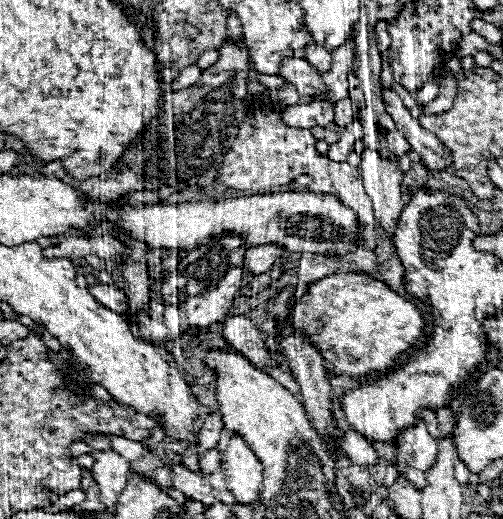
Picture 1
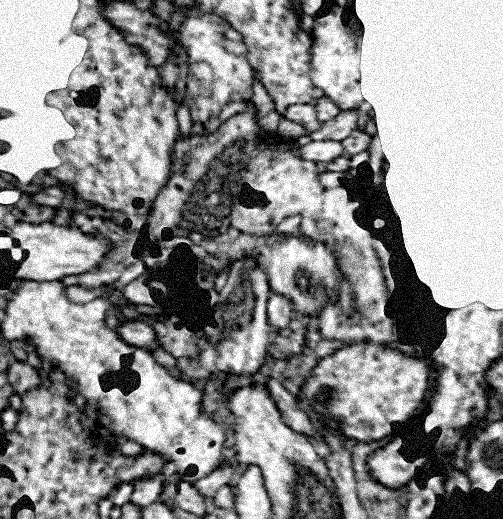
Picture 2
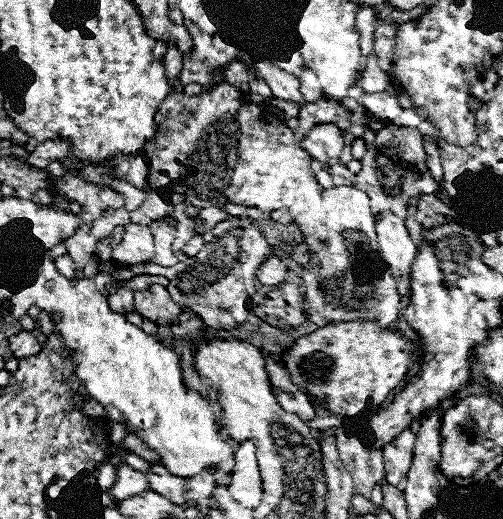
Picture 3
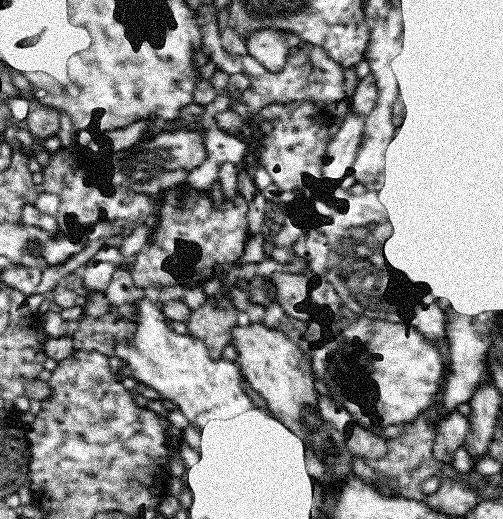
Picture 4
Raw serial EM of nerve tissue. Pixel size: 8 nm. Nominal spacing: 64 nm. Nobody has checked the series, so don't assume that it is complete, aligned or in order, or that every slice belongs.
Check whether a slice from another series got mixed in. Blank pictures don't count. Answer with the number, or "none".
none

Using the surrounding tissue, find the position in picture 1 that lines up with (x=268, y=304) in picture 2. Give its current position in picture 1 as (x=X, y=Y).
(x=251, y=248)

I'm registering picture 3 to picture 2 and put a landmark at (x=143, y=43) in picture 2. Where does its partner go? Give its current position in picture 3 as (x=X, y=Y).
(x=146, y=14)

